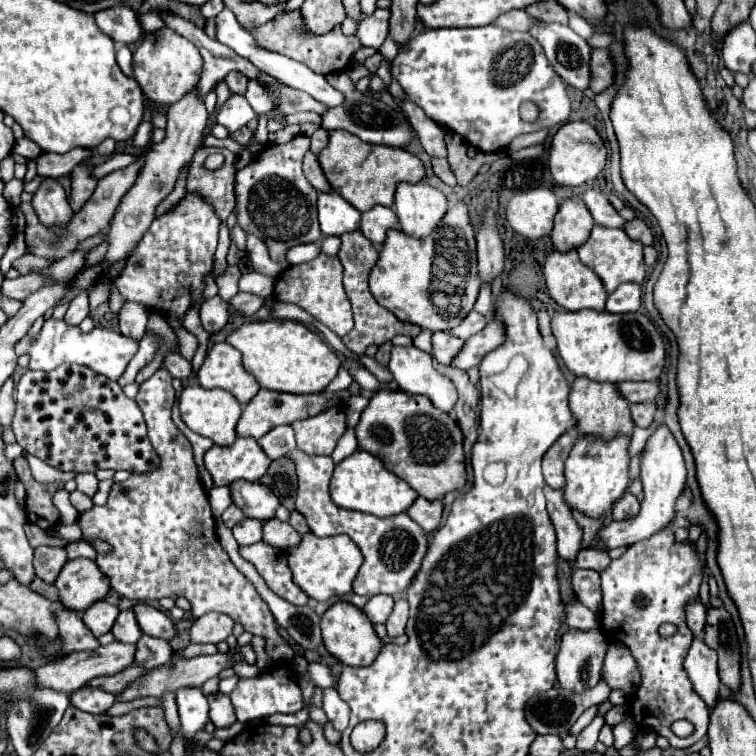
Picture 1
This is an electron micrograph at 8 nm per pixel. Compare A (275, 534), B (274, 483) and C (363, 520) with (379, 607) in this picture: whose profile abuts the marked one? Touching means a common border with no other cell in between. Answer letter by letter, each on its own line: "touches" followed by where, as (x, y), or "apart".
A: apart
B: apart
C: touches (382, 593)

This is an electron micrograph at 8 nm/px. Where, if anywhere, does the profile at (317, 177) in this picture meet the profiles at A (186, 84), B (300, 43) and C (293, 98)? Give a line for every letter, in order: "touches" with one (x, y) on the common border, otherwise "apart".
A: apart
B: apart
C: apart

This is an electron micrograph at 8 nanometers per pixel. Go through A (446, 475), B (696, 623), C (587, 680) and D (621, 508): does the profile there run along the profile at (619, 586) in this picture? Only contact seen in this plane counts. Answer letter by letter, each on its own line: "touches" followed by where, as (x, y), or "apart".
A: apart
B: touches (685, 617)
C: touches (604, 635)
D: apart

